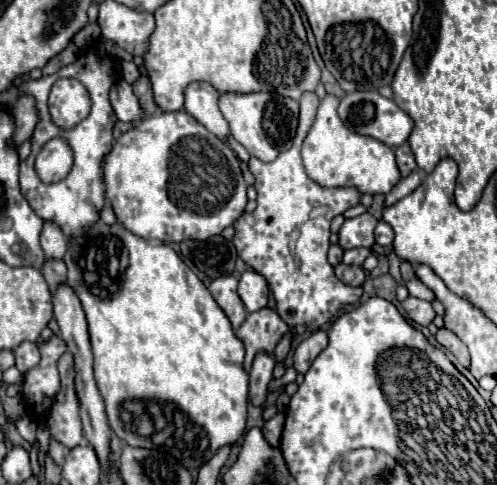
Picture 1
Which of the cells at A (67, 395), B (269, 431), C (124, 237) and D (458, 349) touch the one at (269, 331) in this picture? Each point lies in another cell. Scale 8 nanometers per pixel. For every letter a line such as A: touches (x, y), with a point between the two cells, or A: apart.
A: apart
B: apart
C: touches (244, 350)
D: apart

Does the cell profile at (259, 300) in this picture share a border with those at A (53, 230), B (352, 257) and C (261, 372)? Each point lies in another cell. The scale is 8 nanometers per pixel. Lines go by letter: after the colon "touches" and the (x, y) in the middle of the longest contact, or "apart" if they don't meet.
A: apart
B: apart
C: apart

